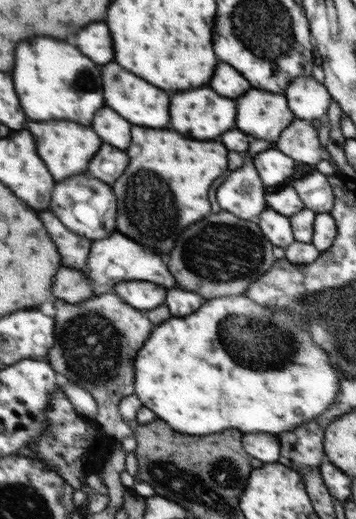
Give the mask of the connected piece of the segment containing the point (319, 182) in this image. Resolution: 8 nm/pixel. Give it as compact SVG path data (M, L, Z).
M315 169L311 174L297 179L292 185L298 192L299 198L304 202L304 206L317 213L330 213L334 205L334 192L328 178Z

